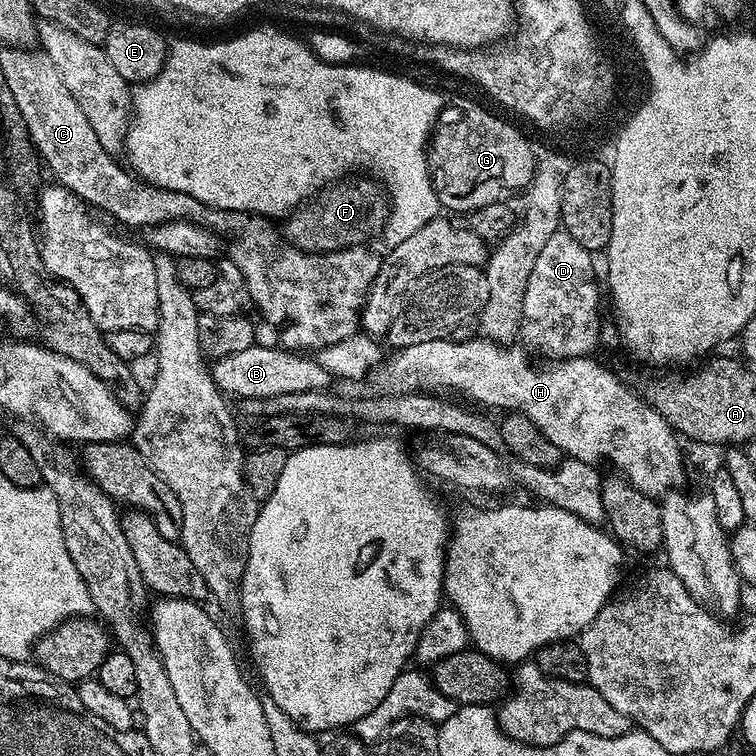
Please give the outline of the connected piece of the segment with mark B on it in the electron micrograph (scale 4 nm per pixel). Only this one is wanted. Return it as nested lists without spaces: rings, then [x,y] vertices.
[[[255,343],[251,348],[239,354],[226,354],[211,365],[212,380],[220,387],[225,397],[240,396],[245,400],[269,400],[275,396],[286,394],[302,394],[303,392],[319,392],[329,386],[330,375],[322,365],[306,354],[285,350],[279,346],[263,348]]]

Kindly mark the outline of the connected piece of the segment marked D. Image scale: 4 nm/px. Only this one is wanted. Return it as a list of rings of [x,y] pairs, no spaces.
[[[557,230],[550,238],[550,242],[546,242],[546,246],[542,246],[542,254],[538,254],[538,262],[534,262],[534,270],[530,270],[530,282],[526,282],[526,298],[522,302],[522,322],[520,323],[520,336],[523,343],[537,357],[545,356],[543,359],[548,362],[555,362],[558,360],[570,360],[578,358],[579,356],[592,356],[595,353],[595,348],[600,344],[600,292],[602,296],[602,288],[596,285],[596,272],[592,269],[592,260],[594,260],[593,253],[588,252],[582,246],[578,246],[578,242],[574,242],[574,238],[570,238],[570,234],[563,230]]]

